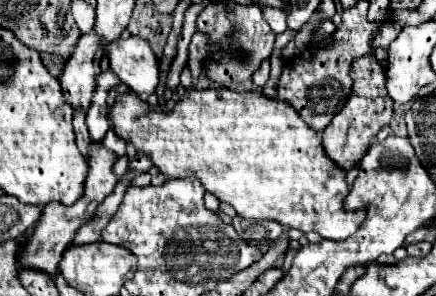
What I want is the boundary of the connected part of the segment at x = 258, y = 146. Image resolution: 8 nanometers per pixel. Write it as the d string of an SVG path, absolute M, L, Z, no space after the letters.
M226 87L186 89L184 97L168 109L166 105L150 105L132 91L126 91L116 97L108 119L116 135L132 143L136 151L146 153L164 177L194 175L206 191L232 205L244 219L274 219L290 229L320 233L324 239L346 239L354 235L364 221L362 209L352 213L344 211L342 201L350 191L344 181L346 173L326 157L320 135L300 119L294 107L278 99L264 97L256 91L242 93Z

